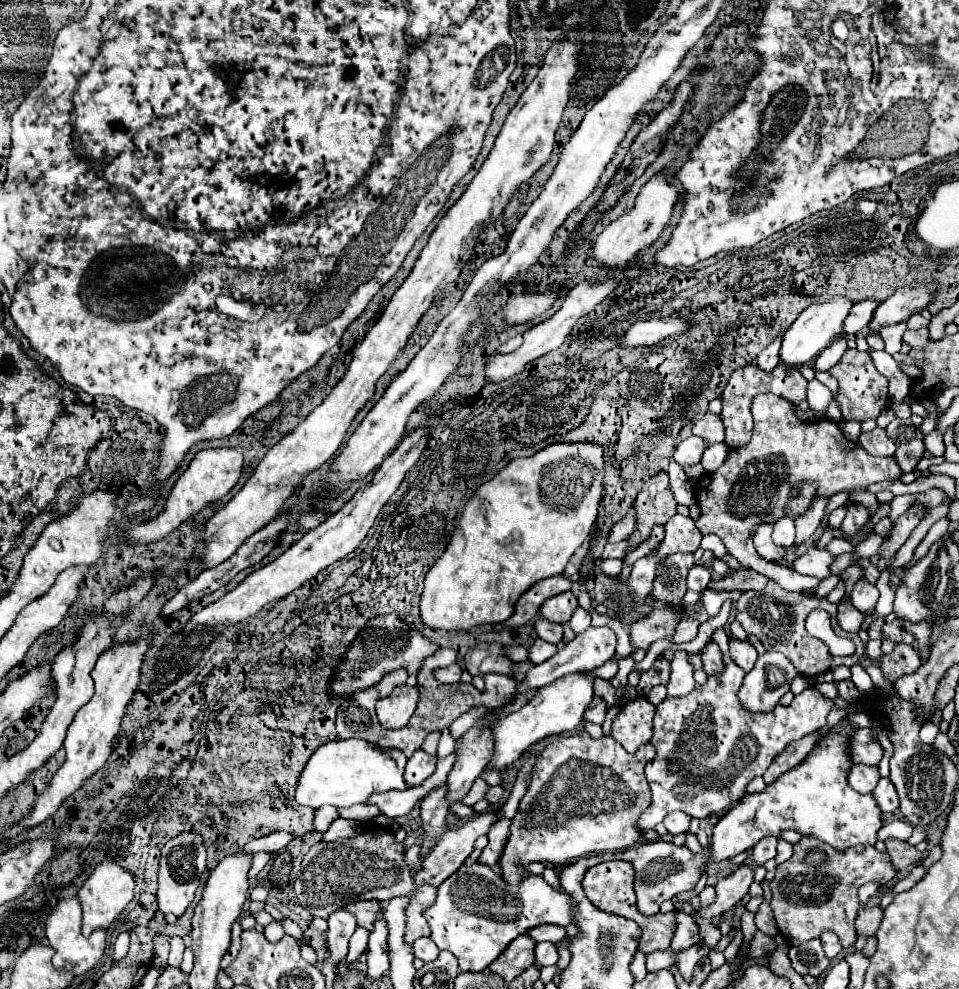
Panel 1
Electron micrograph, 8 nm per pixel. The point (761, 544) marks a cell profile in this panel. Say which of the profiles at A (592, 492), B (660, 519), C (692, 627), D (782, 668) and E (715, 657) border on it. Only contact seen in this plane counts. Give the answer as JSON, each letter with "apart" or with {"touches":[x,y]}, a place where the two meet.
{"A":"apart","B":"apart","C":"apart","D":"apart","E":"apart"}

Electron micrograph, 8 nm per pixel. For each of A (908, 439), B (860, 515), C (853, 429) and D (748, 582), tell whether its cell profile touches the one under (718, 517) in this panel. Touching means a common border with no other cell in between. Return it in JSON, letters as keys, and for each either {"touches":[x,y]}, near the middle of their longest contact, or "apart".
{"A":{"touches":[898,464]},"B":{"touches":[864,506]},"C":{"touches":[845,434]},"D":{"touches":[756,571]}}

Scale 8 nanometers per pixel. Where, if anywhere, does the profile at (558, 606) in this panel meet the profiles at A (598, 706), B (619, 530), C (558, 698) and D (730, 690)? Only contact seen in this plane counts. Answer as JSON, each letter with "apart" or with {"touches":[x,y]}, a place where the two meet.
{"A":"apart","B":"apart","C":"apart","D":"apart"}

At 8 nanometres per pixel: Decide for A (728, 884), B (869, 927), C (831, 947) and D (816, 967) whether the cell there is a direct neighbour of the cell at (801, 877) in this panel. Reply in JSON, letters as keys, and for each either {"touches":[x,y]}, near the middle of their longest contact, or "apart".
{"A":"apart","B":{"touches":[855,919]},"C":{"touches":[835,935]},"D":{"touches":[804,941]}}

